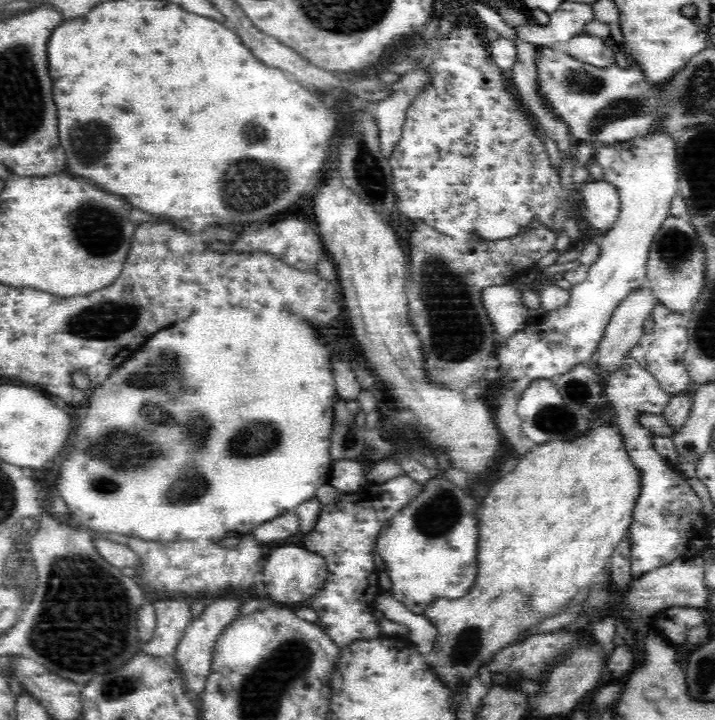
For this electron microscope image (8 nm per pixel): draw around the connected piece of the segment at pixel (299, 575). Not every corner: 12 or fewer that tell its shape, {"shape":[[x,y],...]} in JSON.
{"shape":[[301,544],[275,548],[260,571],[268,596],[314,599],[326,557]]}

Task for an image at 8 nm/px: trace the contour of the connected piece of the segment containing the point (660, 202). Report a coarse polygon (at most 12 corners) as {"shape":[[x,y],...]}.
{"shape":[[674,133],[597,147],[619,215],[564,308],[496,362],[520,395],[591,363],[677,192]]}

